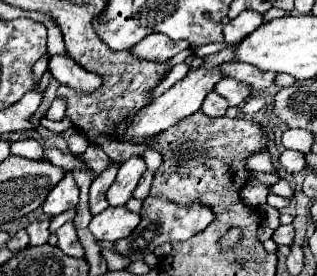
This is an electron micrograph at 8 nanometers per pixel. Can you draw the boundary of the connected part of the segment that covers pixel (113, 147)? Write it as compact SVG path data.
M104 135L97 137L96 141L99 143L100 147L103 148L103 151L108 157L119 165L122 165L132 156L139 155L145 150L150 149L147 144L132 144L117 141Z

